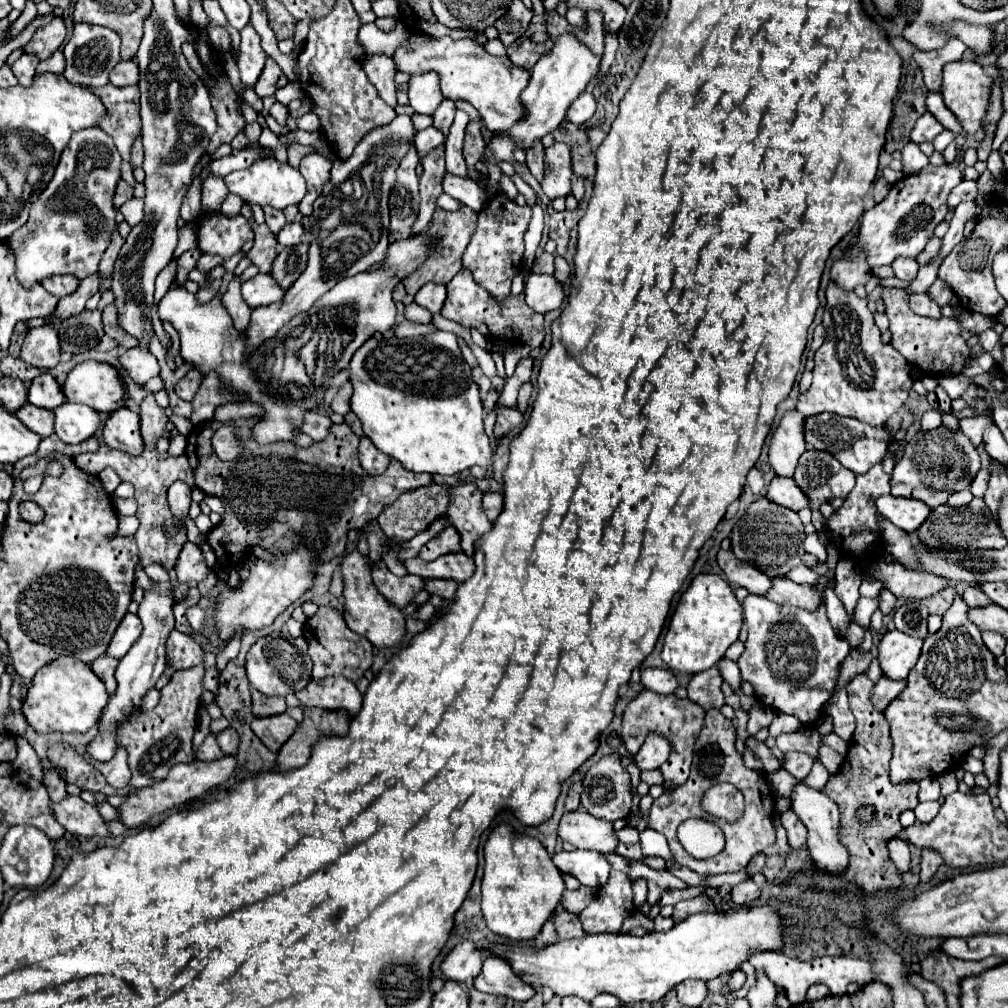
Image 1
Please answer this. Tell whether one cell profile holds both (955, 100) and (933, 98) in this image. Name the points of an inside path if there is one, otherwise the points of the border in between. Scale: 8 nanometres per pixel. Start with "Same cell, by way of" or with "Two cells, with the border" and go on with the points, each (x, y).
Two cells, with the border (940, 91), (940, 94), (942, 95), (942, 98), (944, 99), (946, 106), (956, 115), (956, 118), (960, 121), (960, 124), (963, 128), (963, 133)

